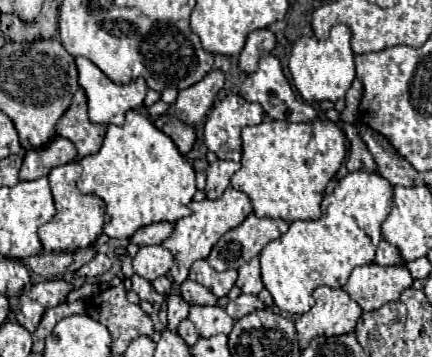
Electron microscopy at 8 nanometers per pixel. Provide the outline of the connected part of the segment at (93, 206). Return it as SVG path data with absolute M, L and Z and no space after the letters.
M80 160L56 166L50 174L50 188L52 188L52 196L54 196L54 204L56 204L56 216L46 222L44 226L40 226L38 236L40 242L44 246L44 250L78 250L78 248L86 248L90 246L100 234L102 234L102 224L104 224L104 212L106 212L106 204L102 198L94 196L94 194L82 194L76 188L76 180L82 172L82 164Z

